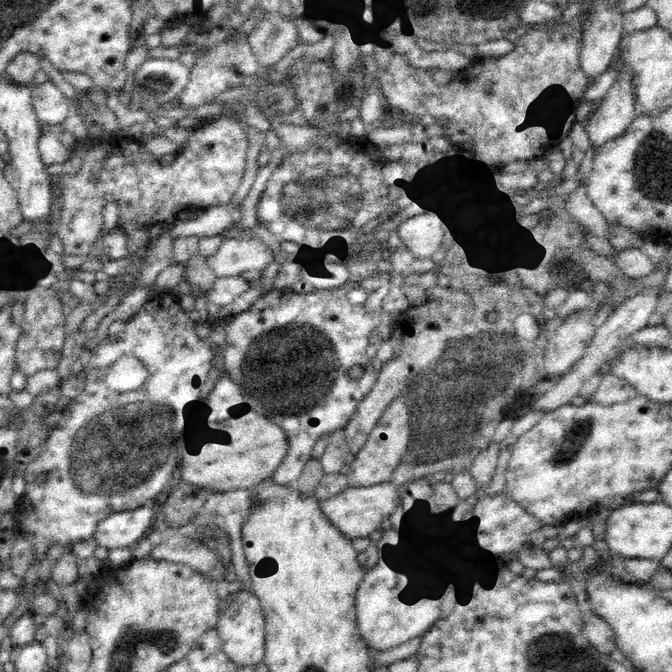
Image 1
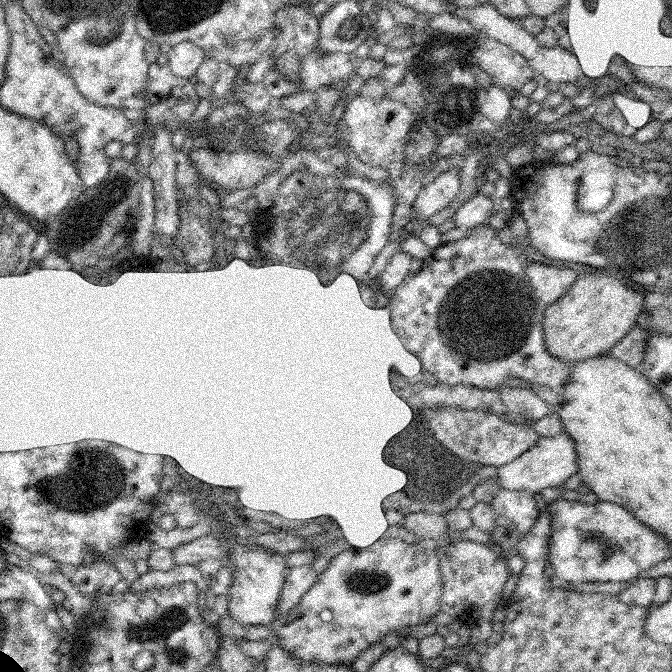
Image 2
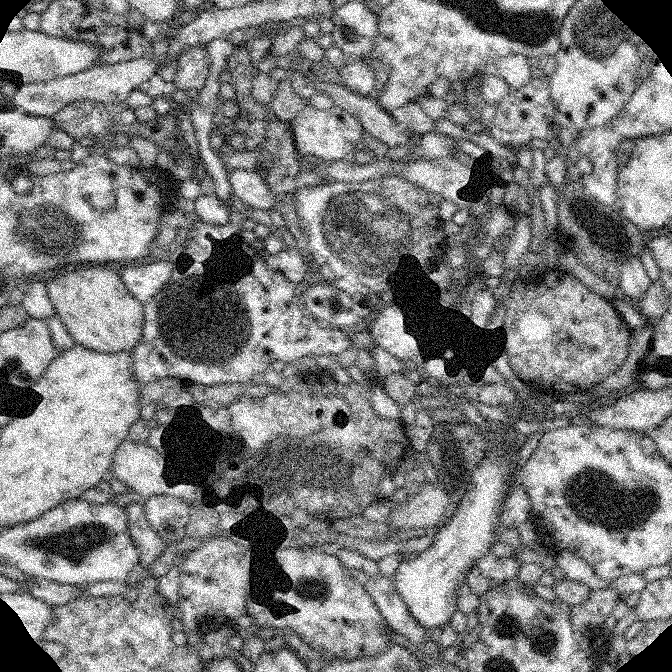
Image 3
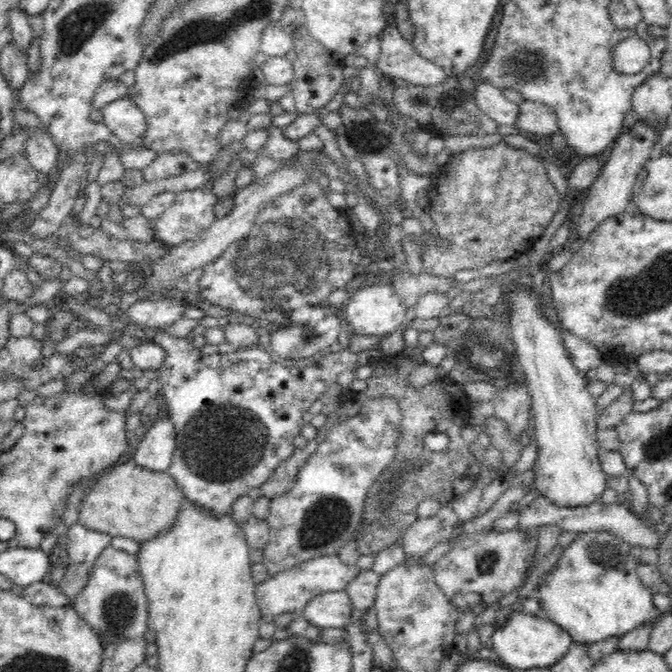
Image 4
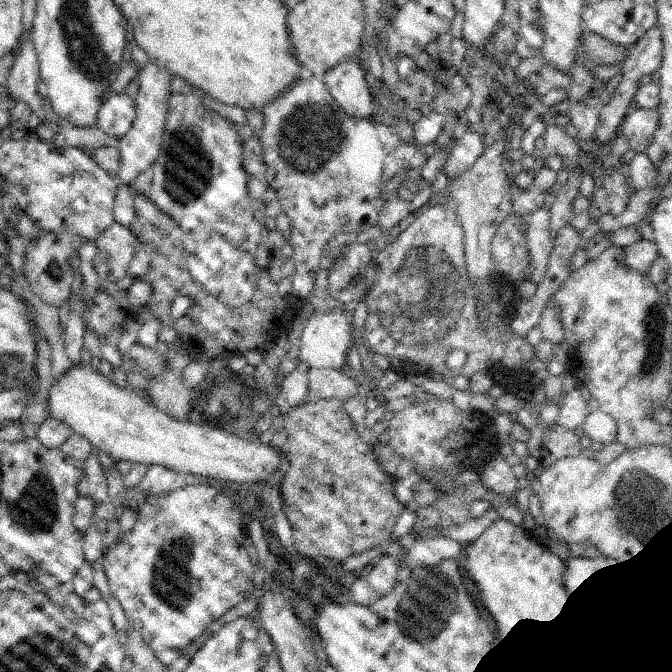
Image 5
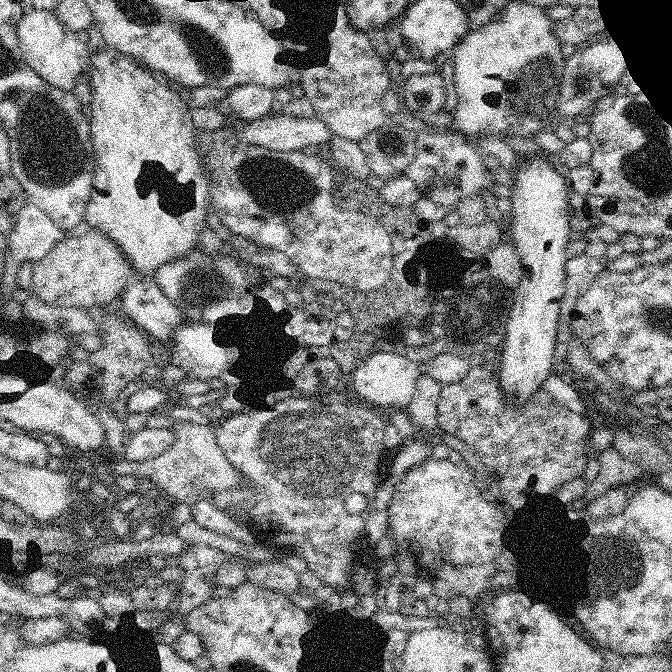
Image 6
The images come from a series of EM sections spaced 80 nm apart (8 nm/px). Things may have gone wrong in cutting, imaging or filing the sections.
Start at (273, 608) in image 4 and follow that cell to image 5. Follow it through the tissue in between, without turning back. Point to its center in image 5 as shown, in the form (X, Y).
(138, 146)

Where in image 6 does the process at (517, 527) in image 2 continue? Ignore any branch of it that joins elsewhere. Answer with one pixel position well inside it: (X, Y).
(250, 102)

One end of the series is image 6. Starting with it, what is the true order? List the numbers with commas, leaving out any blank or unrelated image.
6, 5, 4, 3, 2, 1

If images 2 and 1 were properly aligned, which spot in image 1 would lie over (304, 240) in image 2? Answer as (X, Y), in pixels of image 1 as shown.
(344, 182)

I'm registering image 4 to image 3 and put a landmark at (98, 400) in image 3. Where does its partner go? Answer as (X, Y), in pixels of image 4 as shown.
(205, 572)

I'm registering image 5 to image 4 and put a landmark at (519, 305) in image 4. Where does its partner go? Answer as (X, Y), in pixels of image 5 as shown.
(238, 457)

